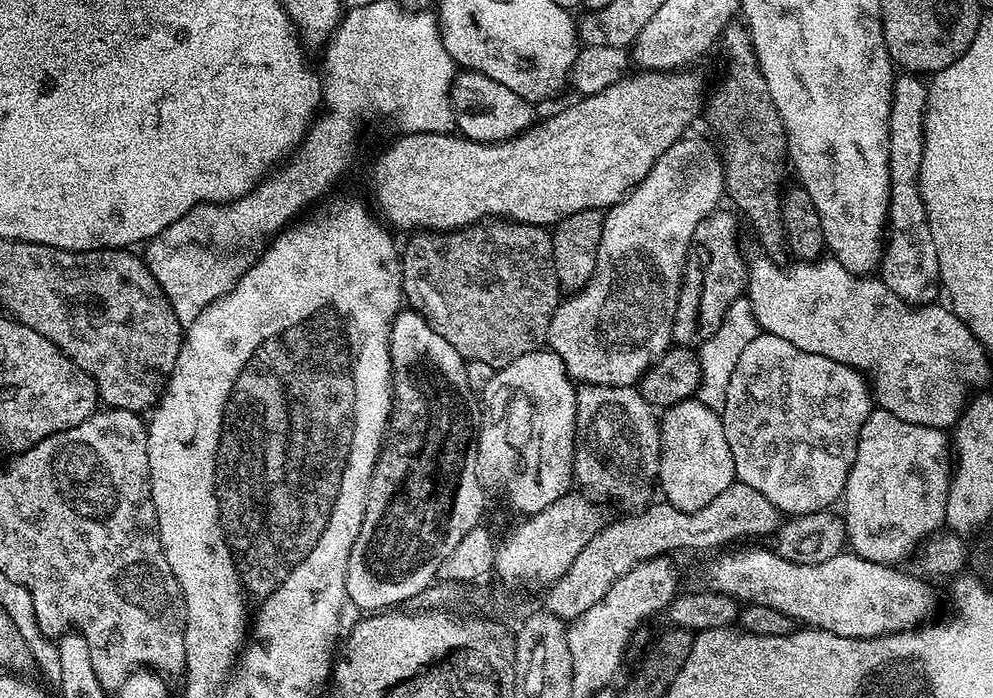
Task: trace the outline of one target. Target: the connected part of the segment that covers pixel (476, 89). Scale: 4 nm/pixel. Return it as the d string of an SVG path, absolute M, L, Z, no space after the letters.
M464 70L457 75L452 81L452 114L454 117L455 127L459 135L470 139L477 140L483 144L497 144L500 140L509 140L519 136L521 132L527 132L534 123L532 117L533 105L527 100L520 97L520 93L507 88L502 82L494 82L484 72L473 72Z

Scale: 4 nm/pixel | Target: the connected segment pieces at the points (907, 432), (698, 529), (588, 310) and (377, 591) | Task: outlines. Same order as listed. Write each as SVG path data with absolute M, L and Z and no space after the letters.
M873 410L861 427L857 456L846 478L842 495L847 547L870 562L896 566L901 563L899 560L907 561L928 537L945 527L953 463L950 436L945 429L907 424L902 418L894 418L894 414Z
M734 482L710 502L710 506L702 506L697 512L683 512L667 502L649 503L648 507L637 514L628 514L625 520L605 523L586 546L582 546L582 554L570 562L570 570L562 574L547 589L543 607L558 617L559 620L571 622L586 614L590 606L602 602L606 598L606 590L622 578L622 574L630 574L634 566L646 562L655 556L666 556L684 552L687 548L716 548L744 542L747 536L768 536L779 529L782 513L765 495L753 487Z
M682 138L676 144L670 146L670 150L666 150L666 154L662 154L662 158L658 158L658 162L654 162L654 166L650 170L650 174L646 174L646 178L642 183L636 185L624 199L619 200L611 208L607 209L604 217L604 229L602 230L602 242L598 246L598 262L594 274L590 278L590 282L585 288L579 289L569 298L561 299L560 304L556 308L554 318L548 327L548 335L546 344L551 351L558 354L558 358L562 358L562 362L566 366L568 375L573 381L580 384L606 384L609 388L622 388L632 386L639 381L644 375L644 371L651 366L658 357L663 356L673 343L672 323L674 322L674 314L676 307L680 301L680 287L684 282L684 263L688 261L688 248L692 244L694 238L694 230L698 226L700 220L705 220L711 212L717 211L716 204L725 195L724 189L724 162L721 159L721 153L718 151L715 143L707 144L704 140L688 140Z
M402 310L396 315L390 330L390 362L392 363L392 413L388 419L388 430L384 434L384 444L380 448L380 457L372 471L372 481L368 487L368 501L366 502L366 518L362 518L362 530L350 550L350 562L346 572L346 590L348 600L359 606L368 614L375 614L381 610L392 610L403 600L419 597L421 592L433 587L434 581L440 575L442 562L453 552L458 541L474 527L481 523L480 515L484 512L484 496L486 489L480 483L480 472L476 469L478 458L478 442L480 436L480 422L482 419L482 404L477 393L470 390L470 382L466 382L466 363L463 356L434 330L434 326L425 316L415 310Z

